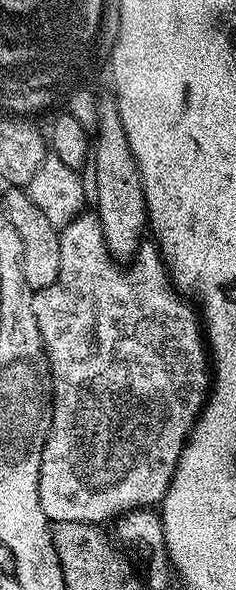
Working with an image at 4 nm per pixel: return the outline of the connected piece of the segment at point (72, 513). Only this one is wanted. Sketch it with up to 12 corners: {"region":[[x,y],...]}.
{"region":[[59,231],[32,296],[49,523],[163,503],[204,403],[202,318],[151,241]]}

